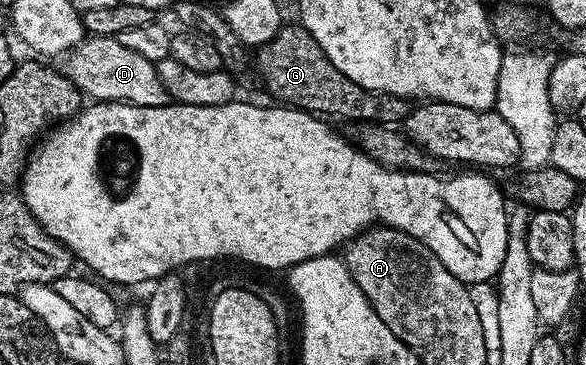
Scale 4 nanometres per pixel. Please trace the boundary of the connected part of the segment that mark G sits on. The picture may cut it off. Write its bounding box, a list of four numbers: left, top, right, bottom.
[257,23,411,127]

